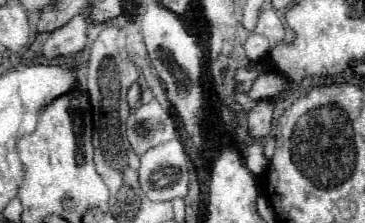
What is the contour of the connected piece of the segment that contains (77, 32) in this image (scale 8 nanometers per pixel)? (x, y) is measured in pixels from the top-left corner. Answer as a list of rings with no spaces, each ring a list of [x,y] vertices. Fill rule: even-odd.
[[[74,16],[66,26],[54,30],[50,38],[44,42],[42,54],[48,60],[54,60],[56,56],[68,56],[74,52],[80,52],[88,42],[88,22],[84,16]]]

